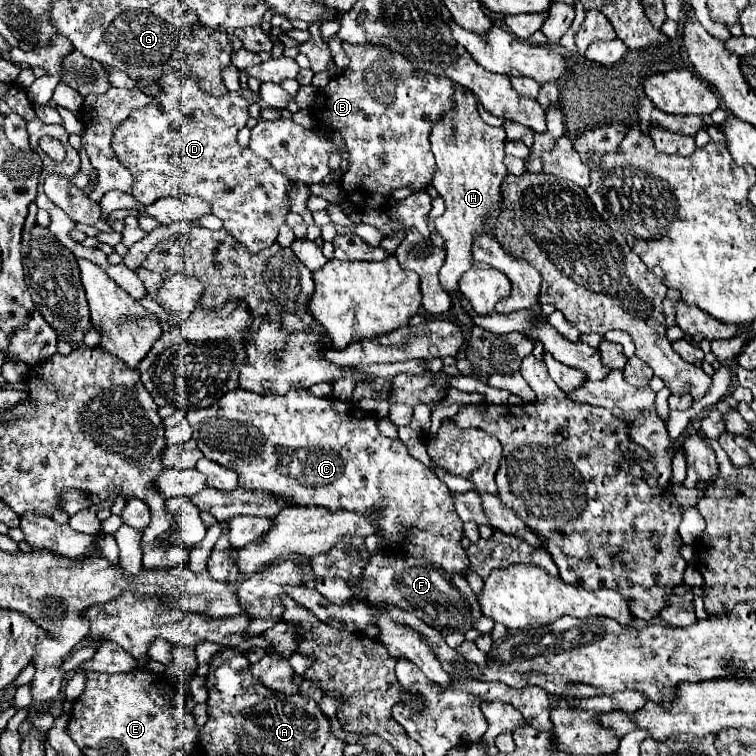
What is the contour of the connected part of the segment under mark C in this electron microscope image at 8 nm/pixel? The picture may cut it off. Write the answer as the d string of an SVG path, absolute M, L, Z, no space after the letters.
M235 389L235 391L225 393L225 397L221 397L217 403L213 403L209 409L187 411L187 421L193 429L193 439L197 441L201 453L215 463L233 469L239 475L239 487L269 489L269 493L285 493L285 497L293 497L293 501L297 501L297 507L299 505L321 505L321 507L329 509L331 513L333 513L333 509L349 509L353 513L379 513L379 523L377 525L381 525L381 529L377 531L377 537L381 539L381 543L387 543L387 535L383 531L387 525L405 525L403 541L407 541L407 551L411 551L413 557L425 557L427 561L437 563L439 567L443 567L447 573L463 573L469 567L469 559L465 555L465 549L461 547L463 523L453 509L453 497L451 497L451 491L447 489L447 485L441 483L437 479L437 475L427 465L417 461L399 439L383 437L377 429L377 419L371 417L367 411L355 407L353 403L315 397L309 389L295 389L295 391L289 391L287 395L261 395L261 393L249 393L247 389Z

